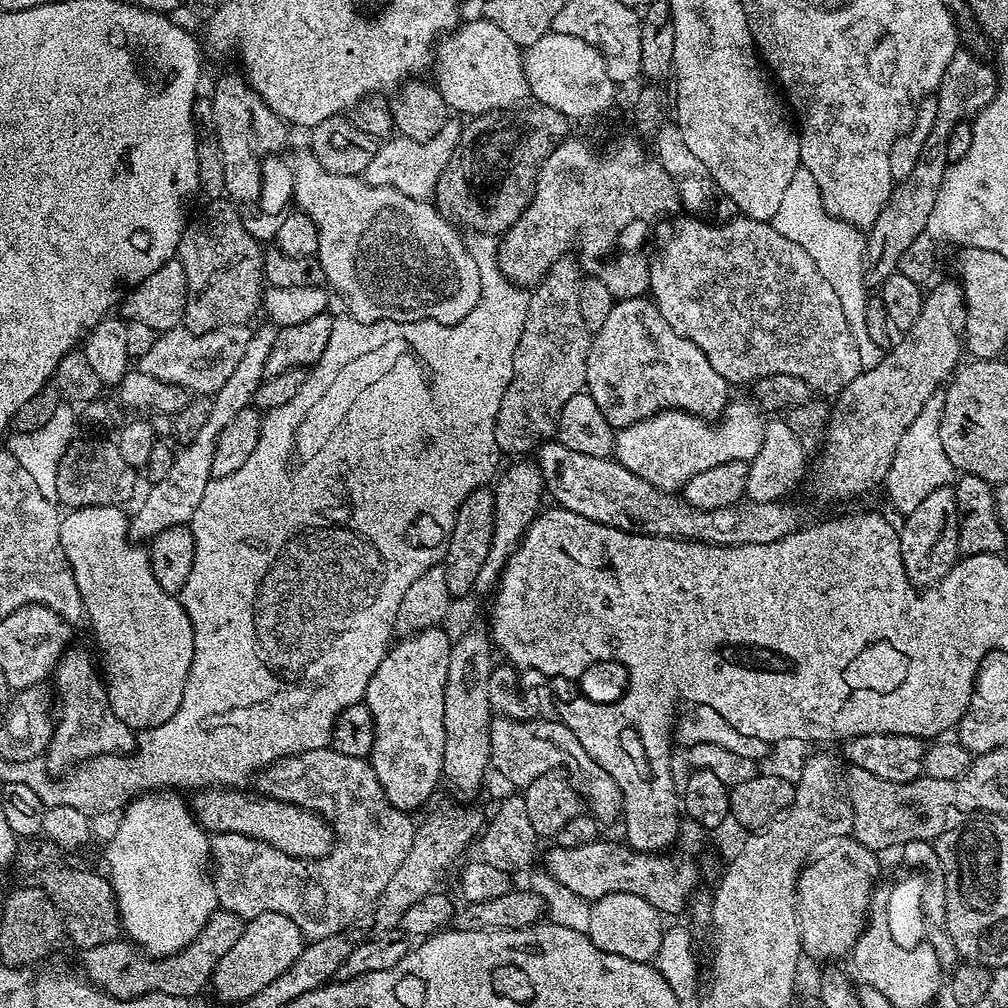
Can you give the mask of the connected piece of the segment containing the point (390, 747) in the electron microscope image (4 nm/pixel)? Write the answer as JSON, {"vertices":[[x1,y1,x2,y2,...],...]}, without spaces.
{"vertices":[[443,627,427,628,393,643,378,670,374,670,363,699,374,718,374,746,370,757,372,769,386,798,390,798,395,808,409,814,415,813,415,808,422,807,431,798,436,783,442,780,443,691,446,690,450,652,454,643,453,637,448,637,444,631]]}

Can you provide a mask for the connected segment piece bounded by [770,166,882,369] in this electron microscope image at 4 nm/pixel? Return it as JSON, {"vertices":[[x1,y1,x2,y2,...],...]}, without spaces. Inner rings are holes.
{"vertices":[[803,166,797,168,794,178,790,178,790,186,786,186,782,204,770,223,778,234,782,234,782,238,798,242,798,246,802,246,802,250,814,258,814,266,818,266,822,278,834,286,834,294,838,294,838,302,842,302,843,313,856,339,861,369,878,366,882,350,870,342,870,334,866,334,866,306,870,288,866,283,866,240,860,237,863,236,861,229,836,219,824,209,818,182,814,174]]}

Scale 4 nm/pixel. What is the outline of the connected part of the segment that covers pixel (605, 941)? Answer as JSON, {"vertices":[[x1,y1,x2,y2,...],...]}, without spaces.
{"vertices":[[606,894,600,900,591,901,590,926,587,932,598,950,606,950,610,954,622,954,622,958,630,958,639,964,655,961,659,953,665,929,660,926,662,914,646,898,638,898,638,894]]}

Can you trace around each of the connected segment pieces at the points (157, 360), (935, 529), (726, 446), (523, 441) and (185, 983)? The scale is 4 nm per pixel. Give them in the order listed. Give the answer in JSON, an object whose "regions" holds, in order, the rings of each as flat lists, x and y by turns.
{"regions":[[[242,324,222,326,209,332,192,332,177,326,153,339,150,350,138,357,138,368,158,382,185,388,189,394,213,394,237,369,252,334,253,329]],[[952,486,933,490,914,512,903,517,899,525,902,562,908,575,908,581,917,589,931,588,940,583,956,564,960,556,958,546,958,502,956,489]],[[733,399,728,407,724,409,722,418,715,422,709,422,703,416,692,416,689,412,660,412,657,416,651,416,646,420,615,429,614,432,614,458,630,474,638,474,650,486,654,486,663,492,679,493,694,478,694,474,702,474,719,464,725,464,731,460,743,460,751,462,762,448,762,438,764,437,764,426,766,420,761,409,757,408,751,399]],[[561,258,550,266,548,273,535,285,528,298,526,326,522,338,518,338,518,350,514,350,514,374,510,386,502,394,498,414,496,415,496,441,501,453,514,456,519,452,539,449,540,445,551,441,560,427,562,406,574,398,585,387,586,358,592,345,593,333,586,330,582,322,582,305,580,298,580,281,582,268,575,259]],[[217,910,206,926,182,950,169,956,149,956,127,938,117,938,102,946,90,946,79,953,83,975,89,984,119,1000,133,1000,146,994,170,994,174,998,195,998,203,988,212,983,214,966,218,958,242,938,245,921,238,914]]]}

